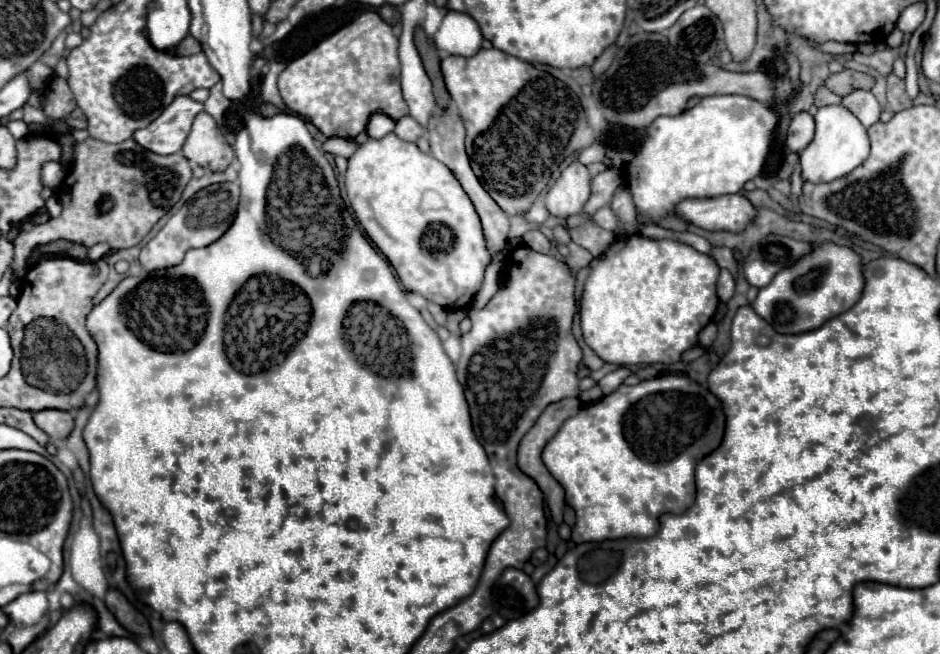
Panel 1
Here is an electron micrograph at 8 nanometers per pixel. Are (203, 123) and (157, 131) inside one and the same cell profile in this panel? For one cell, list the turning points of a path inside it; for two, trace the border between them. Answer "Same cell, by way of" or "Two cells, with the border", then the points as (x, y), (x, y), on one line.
Two cells, with the border (181, 152), (185, 141), (190, 135), (194, 118), (204, 111)

